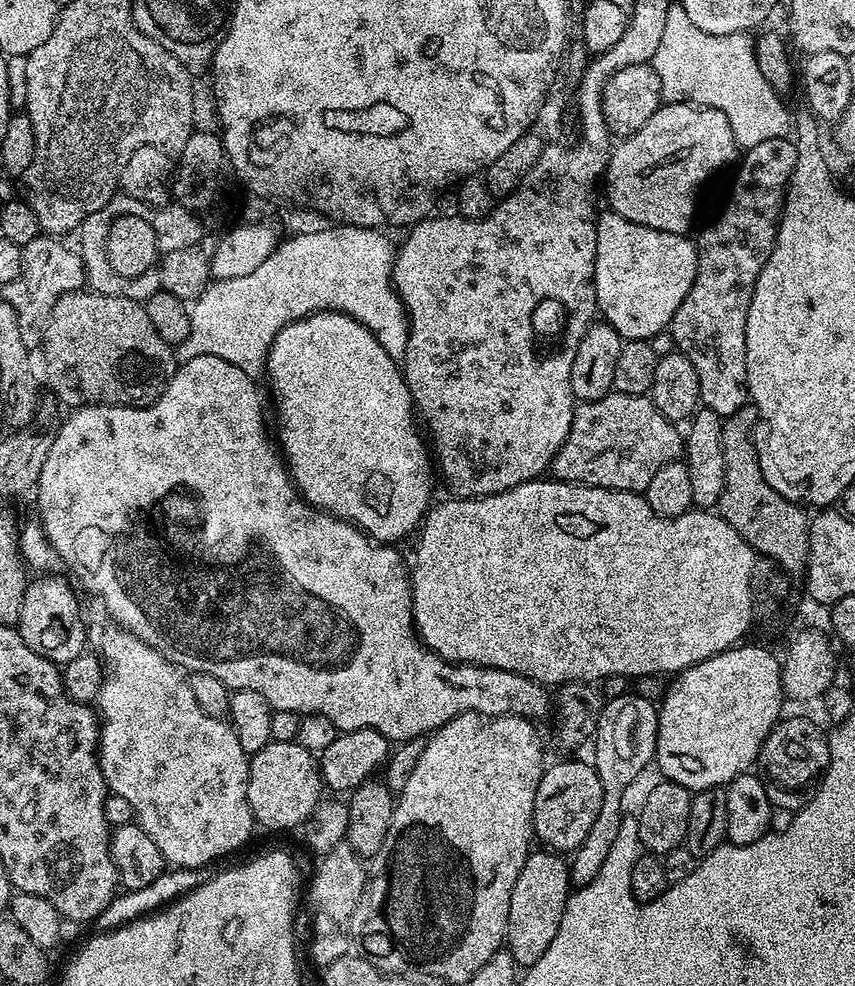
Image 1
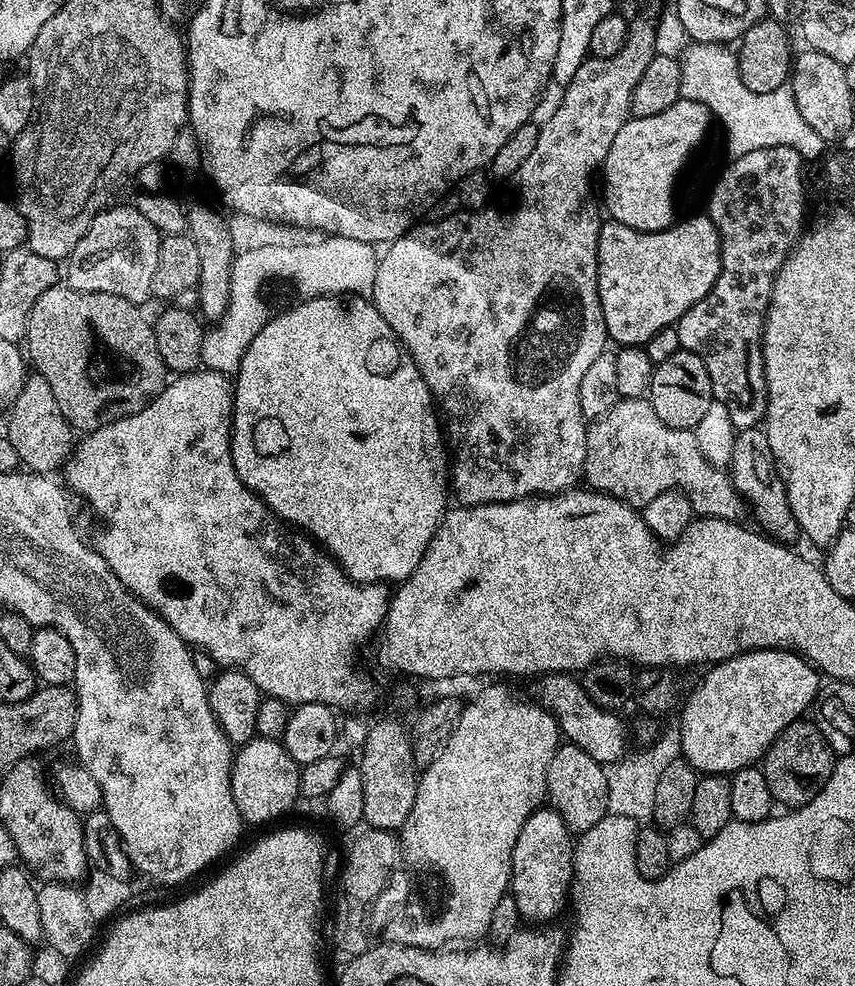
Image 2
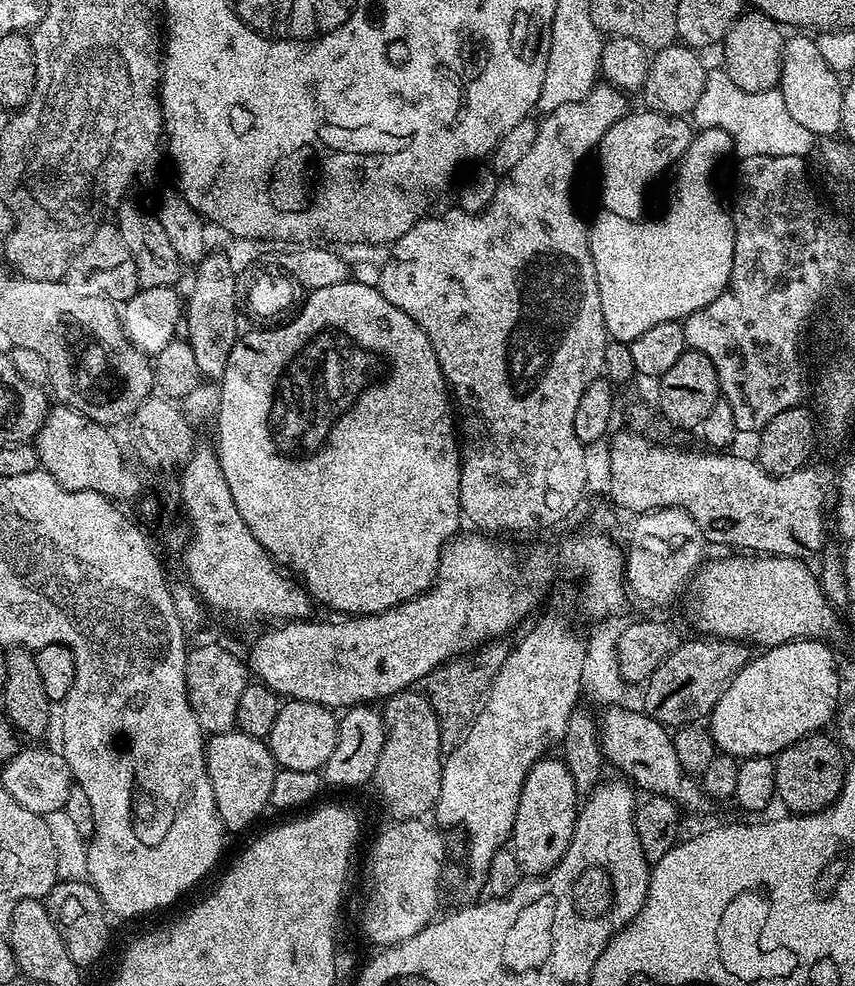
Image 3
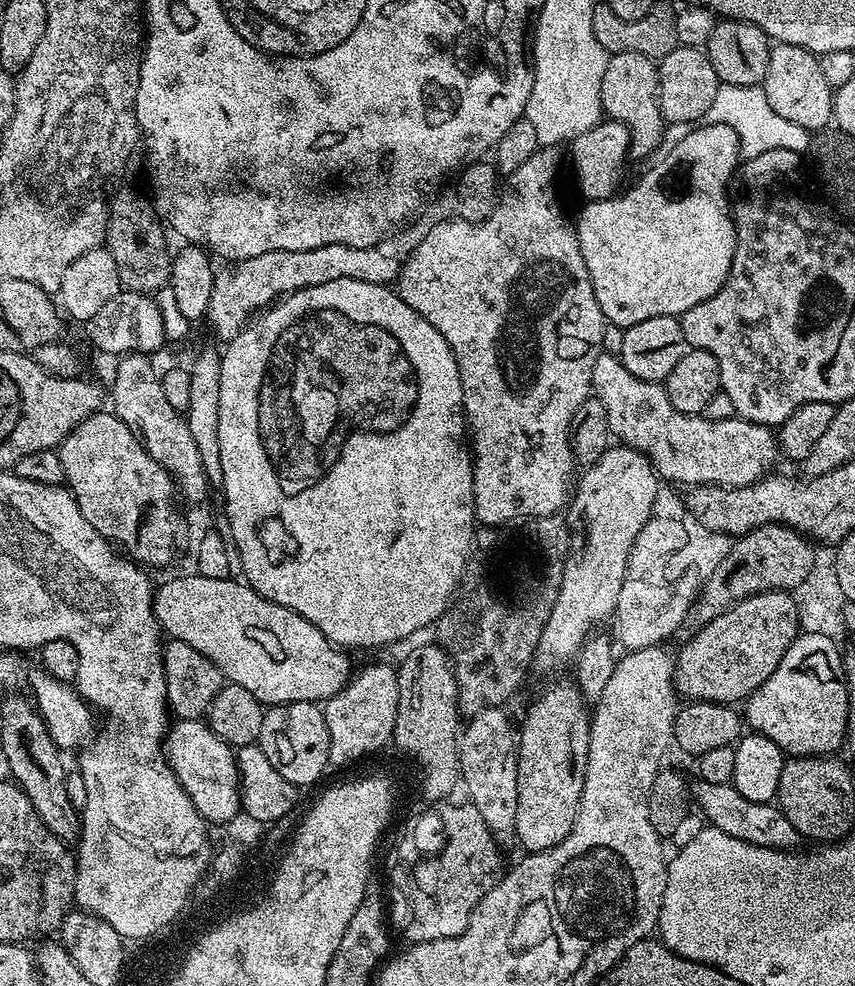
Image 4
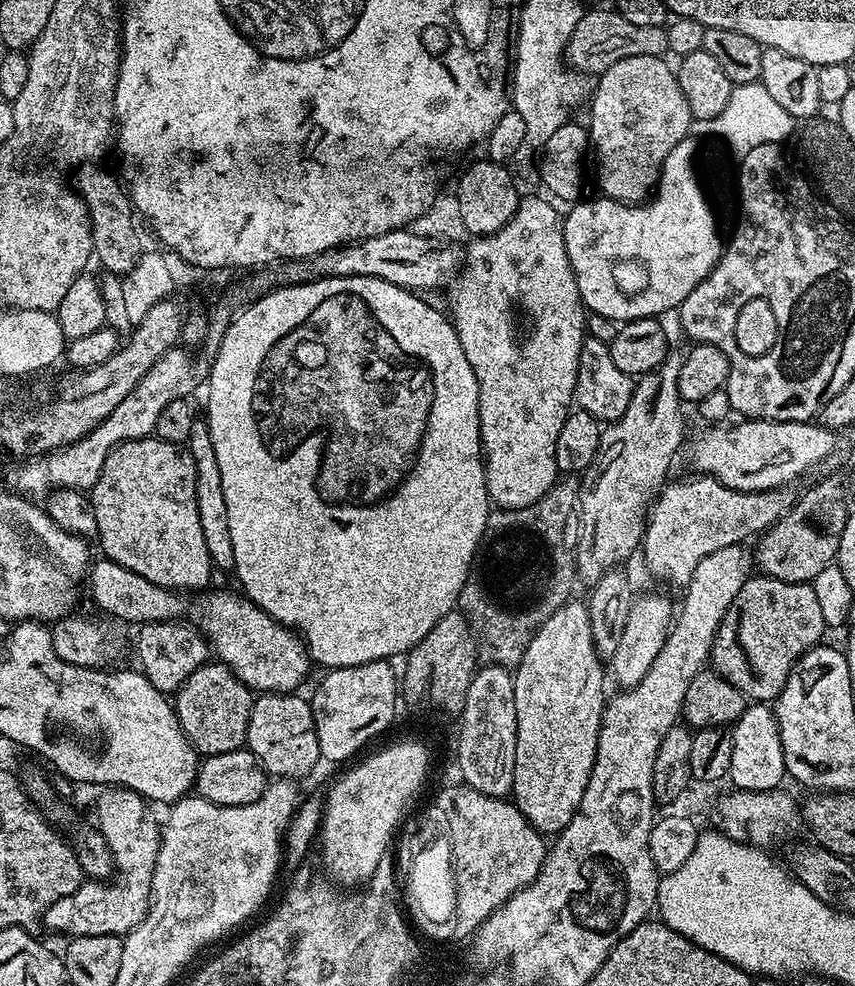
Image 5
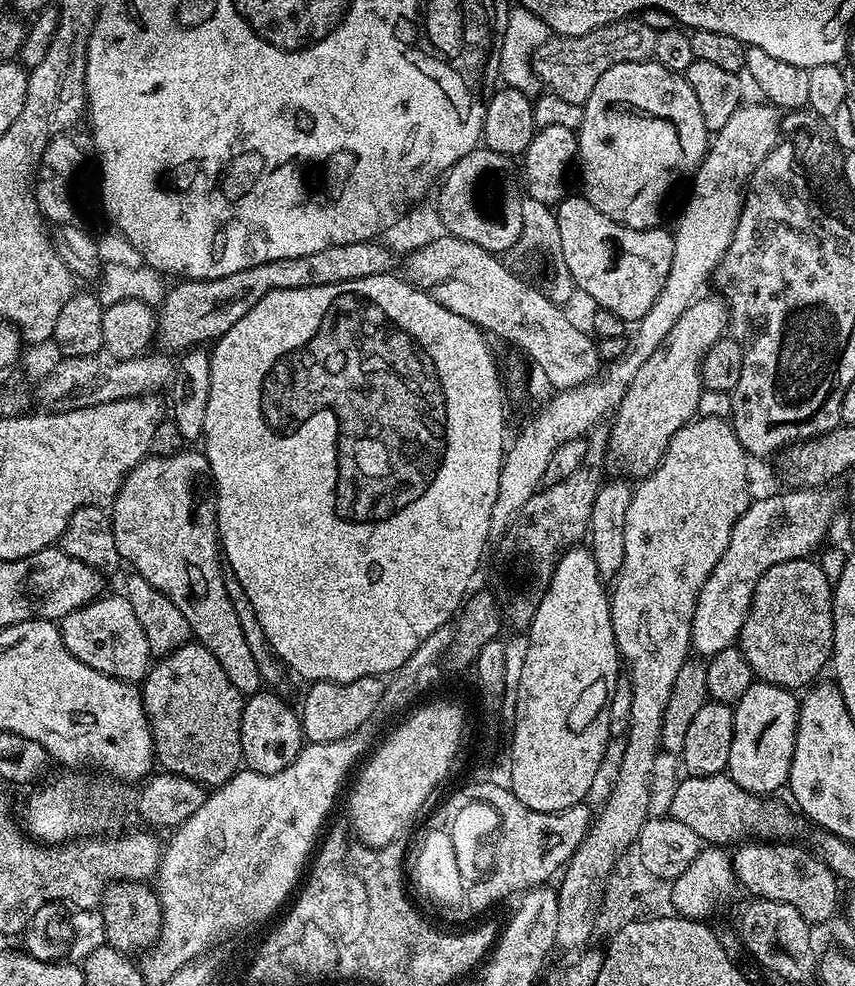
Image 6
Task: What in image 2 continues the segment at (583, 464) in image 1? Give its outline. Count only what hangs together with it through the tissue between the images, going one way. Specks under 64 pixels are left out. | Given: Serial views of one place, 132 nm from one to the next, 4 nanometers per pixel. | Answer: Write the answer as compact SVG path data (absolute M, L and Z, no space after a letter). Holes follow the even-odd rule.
M621 398L599 420L588 424L583 479L586 484L588 480L589 489L604 492L637 510L643 510L653 498L658 498L658 494L666 490L682 493L690 502L692 511L697 517L709 516L719 520L739 521L744 508L746 509L745 501L732 484L731 475L725 469L715 468L710 462L706 462L706 458L702 458L695 431L691 428L666 426L666 422L662 422L662 418L654 414L652 405L644 398Z

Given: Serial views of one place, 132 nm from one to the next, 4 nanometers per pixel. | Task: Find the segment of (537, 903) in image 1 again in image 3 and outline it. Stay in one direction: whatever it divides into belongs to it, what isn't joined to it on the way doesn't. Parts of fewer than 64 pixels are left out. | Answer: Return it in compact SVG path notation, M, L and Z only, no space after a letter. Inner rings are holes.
M542 759L533 766L530 774L526 774L510 837L510 851L518 858L518 866L525 877L543 876L559 862L562 854L566 854L576 825L576 796L576 783L563 759Z

